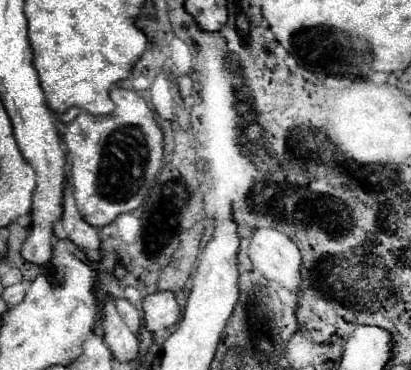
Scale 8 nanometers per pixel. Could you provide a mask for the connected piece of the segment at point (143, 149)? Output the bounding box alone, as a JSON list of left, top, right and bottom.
[62,86,162,226]

